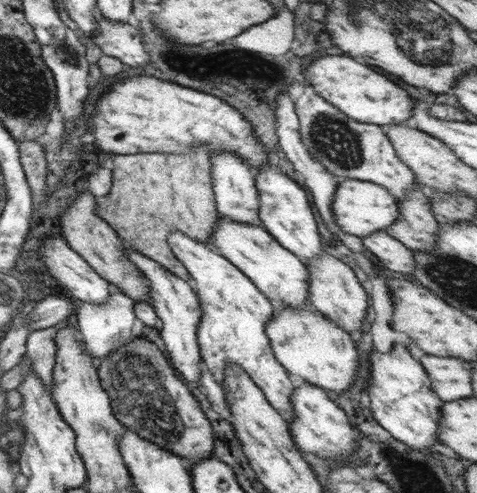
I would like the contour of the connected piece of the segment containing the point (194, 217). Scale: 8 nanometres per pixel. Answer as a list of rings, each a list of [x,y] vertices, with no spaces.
[[[194,146],[182,154],[176,153],[136,153],[114,156],[112,186],[107,194],[106,205],[97,204],[97,215],[102,217],[128,247],[136,249],[145,257],[151,258],[190,284],[193,280],[186,267],[180,262],[170,248],[167,238],[172,231],[180,231],[190,238],[213,246],[212,236],[220,214],[217,211],[215,194],[211,187],[212,175],[208,150]]]

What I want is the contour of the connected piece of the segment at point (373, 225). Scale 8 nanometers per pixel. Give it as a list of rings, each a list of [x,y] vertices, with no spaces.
[[[343,179],[344,182],[338,184],[334,193],[332,203],[332,214],[335,223],[346,234],[352,234],[362,238],[376,231],[386,231],[389,226],[397,220],[399,215],[398,199],[390,194],[383,186],[373,182],[364,182],[354,179]]]

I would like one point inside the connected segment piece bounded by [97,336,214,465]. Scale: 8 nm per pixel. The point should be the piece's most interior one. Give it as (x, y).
(146, 396)

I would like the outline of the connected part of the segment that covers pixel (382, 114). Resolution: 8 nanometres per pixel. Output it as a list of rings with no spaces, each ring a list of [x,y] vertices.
[[[330,55],[314,60],[306,70],[306,74],[312,76],[312,80],[308,78],[308,84],[316,90],[316,94],[341,110],[347,117],[381,127],[405,122],[411,117],[414,100],[410,100],[406,90],[402,90],[400,86],[396,86],[384,74],[378,72],[381,71],[358,64],[354,58]]]

